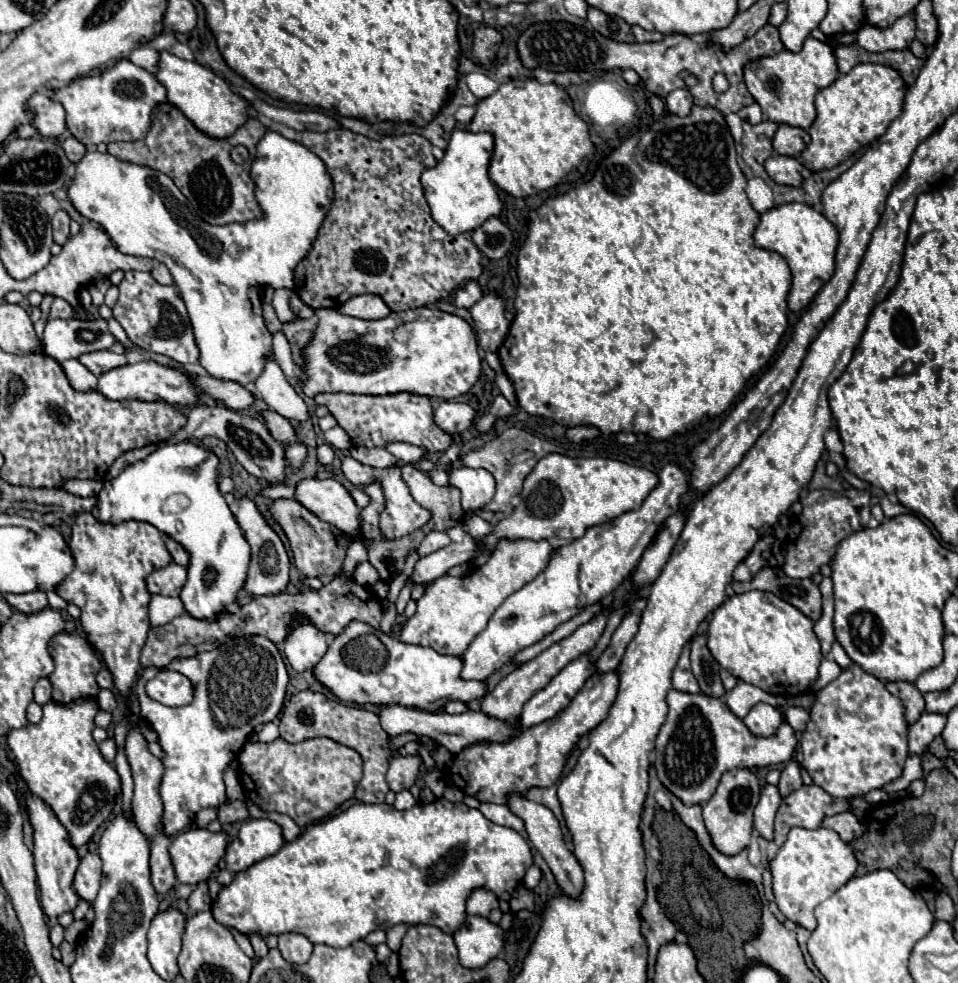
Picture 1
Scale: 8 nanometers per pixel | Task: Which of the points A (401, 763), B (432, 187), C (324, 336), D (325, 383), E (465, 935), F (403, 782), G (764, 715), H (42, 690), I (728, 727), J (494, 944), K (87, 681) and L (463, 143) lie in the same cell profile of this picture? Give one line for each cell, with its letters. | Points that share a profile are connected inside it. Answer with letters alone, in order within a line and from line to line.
A F
B L
C D
E J
G
H
I
K

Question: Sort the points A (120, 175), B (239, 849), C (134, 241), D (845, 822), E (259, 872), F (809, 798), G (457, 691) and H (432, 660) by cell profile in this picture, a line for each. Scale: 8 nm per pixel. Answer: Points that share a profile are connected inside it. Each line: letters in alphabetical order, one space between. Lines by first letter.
A C
B
D
E
F
G H

